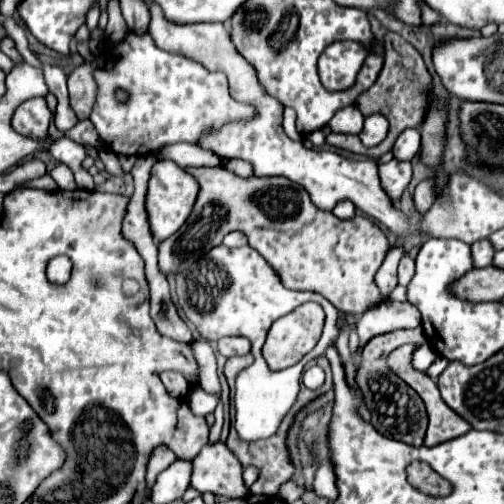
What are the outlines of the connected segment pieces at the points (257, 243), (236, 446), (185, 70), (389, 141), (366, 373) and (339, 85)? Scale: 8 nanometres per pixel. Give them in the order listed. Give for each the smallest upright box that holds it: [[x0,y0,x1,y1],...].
[[158,166,390,318],[226,356,332,496],[90,32,254,156],[326,32,432,158],[354,328,428,446],[318,42,366,90]]

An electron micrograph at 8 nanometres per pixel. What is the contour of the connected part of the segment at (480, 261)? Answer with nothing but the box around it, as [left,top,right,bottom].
[472,240,496,268]

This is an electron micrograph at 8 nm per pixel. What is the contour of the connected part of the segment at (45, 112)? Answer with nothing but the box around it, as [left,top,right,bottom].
[12,98,52,140]

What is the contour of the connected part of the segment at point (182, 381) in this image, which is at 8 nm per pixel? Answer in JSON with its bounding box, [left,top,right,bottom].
[160,372,190,398]

